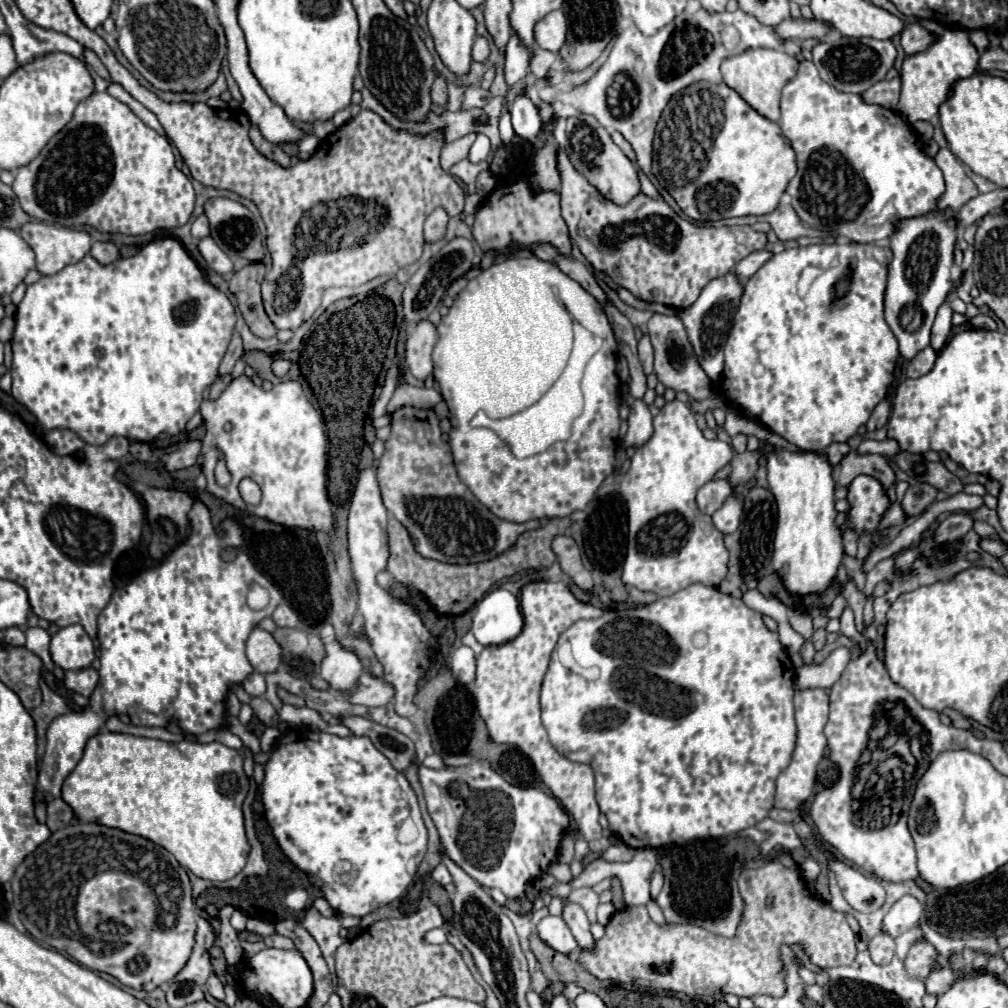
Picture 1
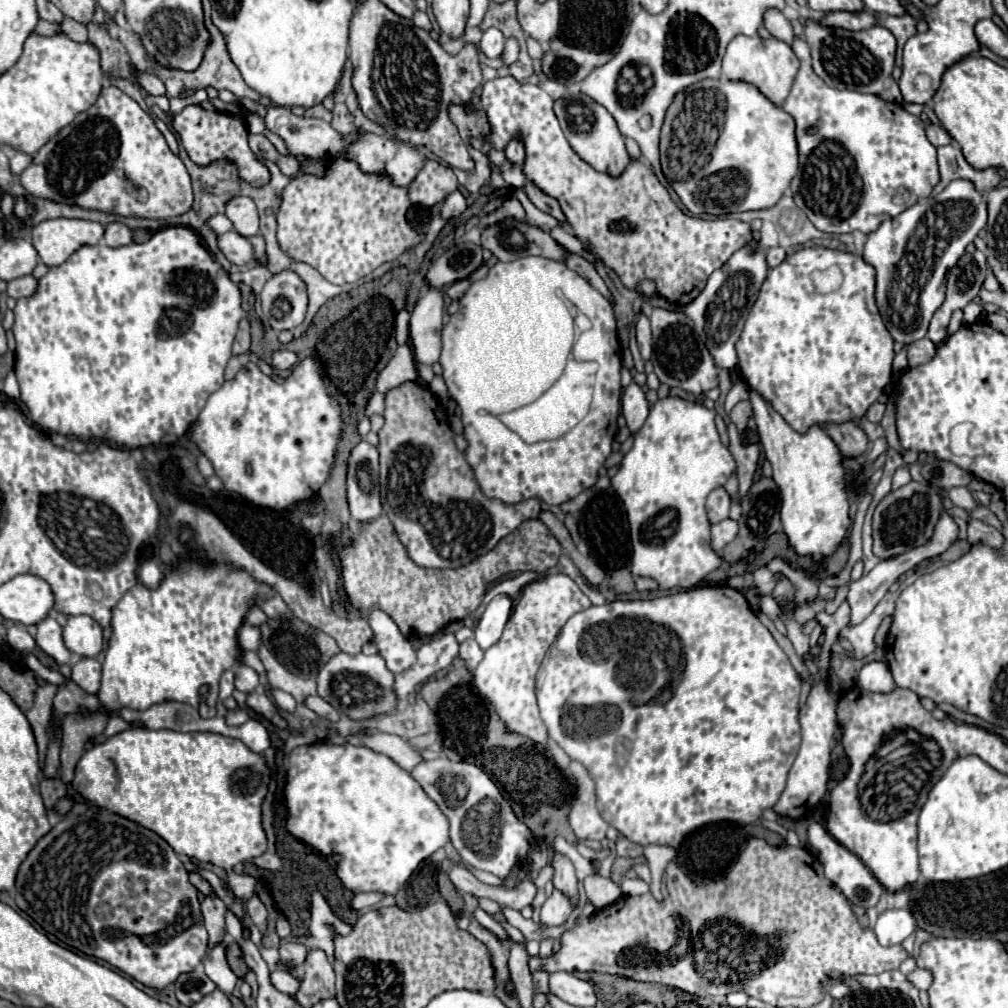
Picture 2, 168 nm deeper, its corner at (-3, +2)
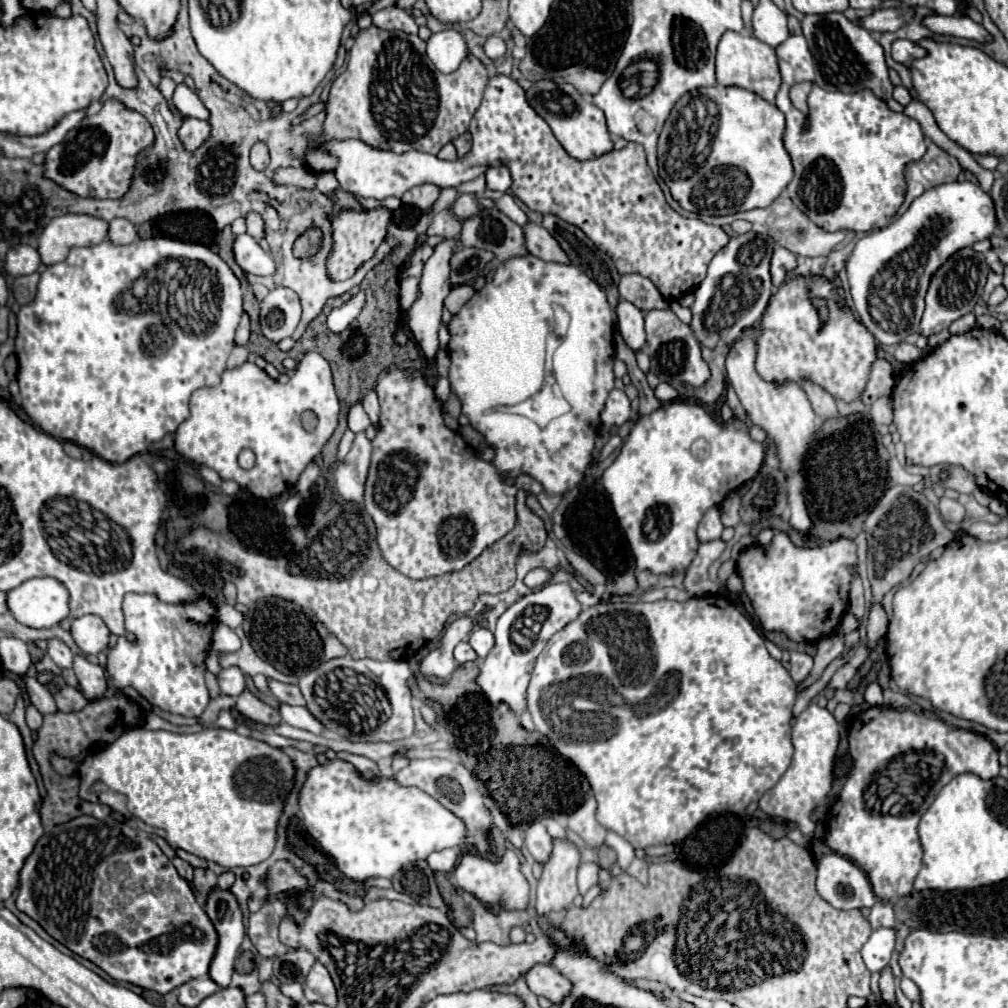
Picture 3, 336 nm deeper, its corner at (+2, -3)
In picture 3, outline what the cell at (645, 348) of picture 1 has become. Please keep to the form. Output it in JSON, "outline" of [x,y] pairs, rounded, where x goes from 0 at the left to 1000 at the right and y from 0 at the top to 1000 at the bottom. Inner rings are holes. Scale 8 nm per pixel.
{"outline":[[[615,297],[611,307],[611,318],[613,318],[613,328],[617,332],[617,336],[621,338],[621,342],[627,348],[633,348],[641,342],[641,330],[639,330],[639,311],[627,303],[621,297]]]}

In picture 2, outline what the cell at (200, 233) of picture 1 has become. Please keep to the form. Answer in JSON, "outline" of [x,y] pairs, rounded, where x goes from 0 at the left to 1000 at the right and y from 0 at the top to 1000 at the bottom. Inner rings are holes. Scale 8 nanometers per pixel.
{"outline":[[[213,212],[207,216],[207,224],[213,232],[221,232],[221,230],[227,230],[229,228],[229,220],[223,212]]]}

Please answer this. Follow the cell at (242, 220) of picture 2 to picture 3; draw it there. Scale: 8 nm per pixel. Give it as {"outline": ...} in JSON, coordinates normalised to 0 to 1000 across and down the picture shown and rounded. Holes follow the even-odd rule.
{"outline":[[[246,211],[244,215],[244,223],[246,223],[246,231],[254,237],[260,237],[264,231],[262,231],[262,217],[258,211]]]}

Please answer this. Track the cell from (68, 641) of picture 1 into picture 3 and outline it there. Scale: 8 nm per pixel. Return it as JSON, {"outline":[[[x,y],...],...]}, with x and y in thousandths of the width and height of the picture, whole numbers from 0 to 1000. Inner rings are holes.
{"outline":[[[81,610],[71,618],[71,632],[83,648],[99,648],[107,642],[109,626],[97,610]]]}

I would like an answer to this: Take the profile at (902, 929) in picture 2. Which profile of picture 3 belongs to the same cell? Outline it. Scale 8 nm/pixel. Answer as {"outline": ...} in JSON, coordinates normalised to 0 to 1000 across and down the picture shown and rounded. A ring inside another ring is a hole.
{"outline":[[[869,922],[855,939],[855,951],[865,965],[873,965],[883,955],[887,943],[887,922]]]}

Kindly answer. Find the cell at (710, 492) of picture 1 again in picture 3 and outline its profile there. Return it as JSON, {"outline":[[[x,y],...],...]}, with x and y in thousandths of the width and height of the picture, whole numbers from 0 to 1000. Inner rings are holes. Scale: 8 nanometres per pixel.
{"outline":[[[706,503],[704,507],[700,507],[698,515],[694,517],[694,523],[692,523],[692,537],[694,539],[700,539],[700,537],[708,537],[708,535],[714,535],[716,531],[716,517],[714,517],[714,507],[710,503]]]}

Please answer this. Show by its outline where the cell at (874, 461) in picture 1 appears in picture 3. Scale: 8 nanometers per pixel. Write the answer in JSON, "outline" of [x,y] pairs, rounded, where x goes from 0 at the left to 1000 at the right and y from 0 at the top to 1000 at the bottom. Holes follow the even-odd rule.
{"outline":[[[796,376],[796,386],[800,388],[802,392],[802,398],[806,400],[808,404],[808,410],[813,414],[813,416],[825,416],[827,412],[831,412],[831,406],[829,406],[829,396],[813,382],[802,378],[802,376]]]}

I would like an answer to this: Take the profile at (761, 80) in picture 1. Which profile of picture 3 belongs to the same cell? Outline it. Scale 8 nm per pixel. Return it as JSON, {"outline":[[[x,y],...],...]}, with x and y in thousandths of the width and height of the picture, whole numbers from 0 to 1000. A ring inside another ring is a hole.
{"outline":[[[720,31],[712,43],[710,78],[714,84],[730,84],[742,88],[760,98],[762,102],[768,102],[768,94],[772,92],[772,86],[776,82],[776,76],[772,74],[772,61],[768,49],[746,35],[734,35],[730,31]]]}

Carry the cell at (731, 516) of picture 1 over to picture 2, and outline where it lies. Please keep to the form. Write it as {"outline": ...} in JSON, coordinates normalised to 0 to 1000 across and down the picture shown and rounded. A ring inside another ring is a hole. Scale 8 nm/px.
{"outline":[[[719,514],[711,520],[707,520],[707,524],[705,524],[705,542],[707,542],[707,546],[715,548],[717,542],[723,540],[729,532],[731,532],[731,516]]]}

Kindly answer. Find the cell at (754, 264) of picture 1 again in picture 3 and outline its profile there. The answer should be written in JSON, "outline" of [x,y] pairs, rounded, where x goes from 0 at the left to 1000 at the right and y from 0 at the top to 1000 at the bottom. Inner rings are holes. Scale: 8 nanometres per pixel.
{"outline":[[[770,245],[768,255],[766,255],[766,265],[764,265],[768,285],[774,285],[780,279],[782,267],[784,269],[790,267],[790,253],[778,245]]]}

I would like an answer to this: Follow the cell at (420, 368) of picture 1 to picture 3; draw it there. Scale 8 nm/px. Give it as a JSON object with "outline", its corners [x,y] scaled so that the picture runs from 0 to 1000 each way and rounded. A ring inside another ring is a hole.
{"outline":[[[448,235],[437,239],[433,245],[431,245],[431,251],[429,255],[421,261],[421,269],[419,269],[419,277],[417,277],[417,293],[415,297],[411,299],[411,303],[407,305],[405,309],[405,324],[409,328],[409,334],[411,338],[415,340],[415,344],[419,346],[419,352],[423,356],[429,356],[435,348],[435,328],[438,321],[438,301],[440,301],[440,295],[446,291],[448,283],[446,283],[446,257],[452,249],[452,239]]]}

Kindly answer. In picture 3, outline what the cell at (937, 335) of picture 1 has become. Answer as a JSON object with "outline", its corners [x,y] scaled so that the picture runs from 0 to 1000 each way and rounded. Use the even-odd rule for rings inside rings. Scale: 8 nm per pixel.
{"outline":[[[956,245],[948,249],[923,277],[923,285],[919,291],[919,307],[913,318],[913,328],[917,334],[923,334],[927,330],[933,330],[935,326],[940,326],[942,320],[952,316],[954,313],[966,309],[968,301],[974,295],[974,287],[978,281],[982,265],[976,259],[976,253],[966,249],[964,245]]]}

